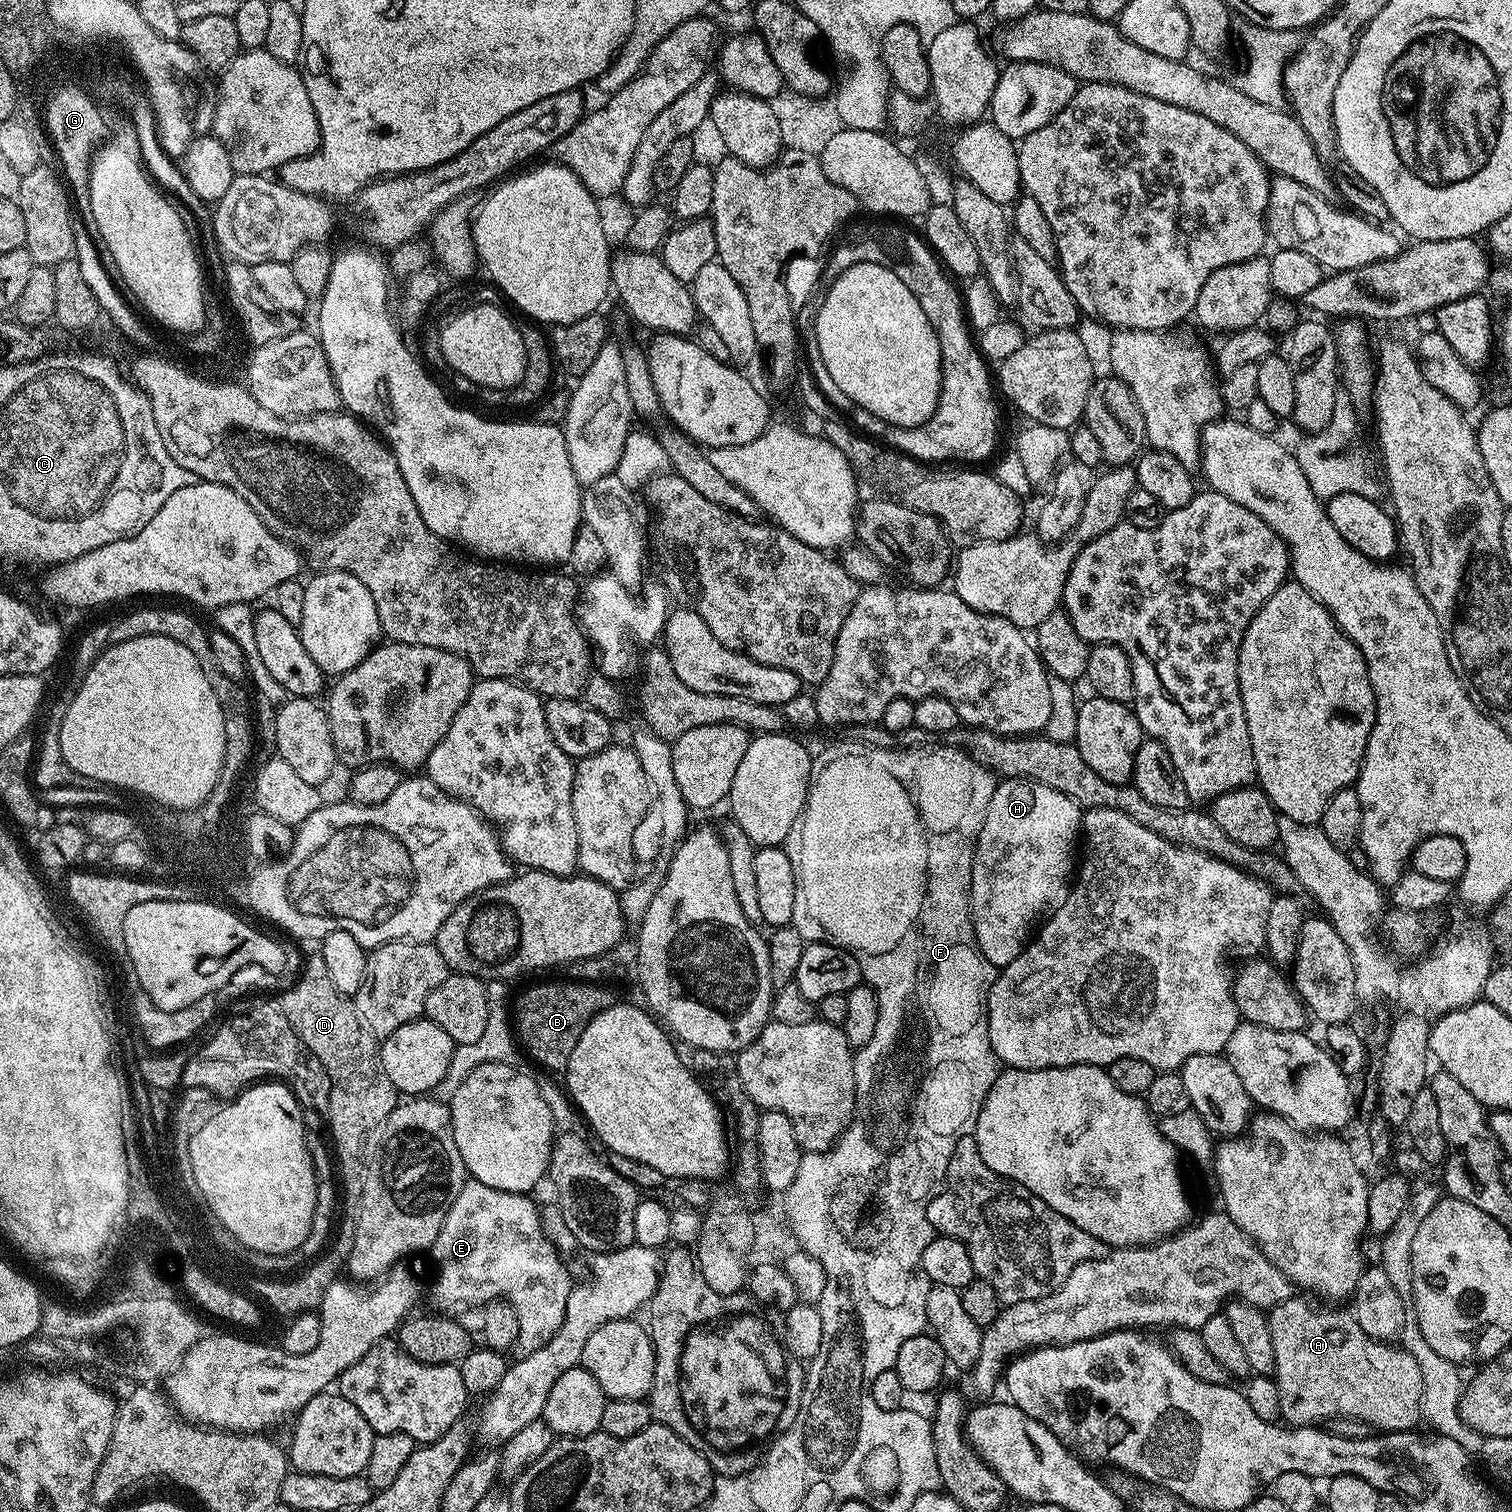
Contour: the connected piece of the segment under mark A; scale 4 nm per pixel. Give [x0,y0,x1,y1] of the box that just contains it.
[1267,1298,1423,1432]

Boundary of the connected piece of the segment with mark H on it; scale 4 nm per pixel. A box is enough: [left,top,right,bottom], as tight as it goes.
[972,778,1082,970]

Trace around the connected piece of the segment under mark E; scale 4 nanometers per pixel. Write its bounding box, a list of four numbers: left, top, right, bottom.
[430,1179,574,1352]

